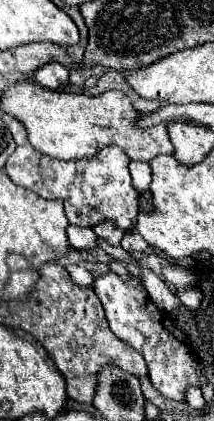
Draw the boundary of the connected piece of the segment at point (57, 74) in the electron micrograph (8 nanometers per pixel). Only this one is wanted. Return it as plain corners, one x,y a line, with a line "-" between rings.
50,61
34,73
34,81
46,89
58,89
60,85
68,83
68,69
64,69
60,61

